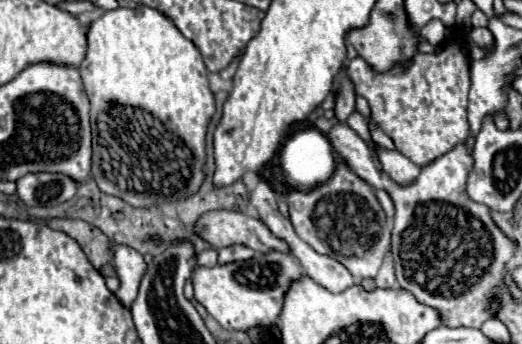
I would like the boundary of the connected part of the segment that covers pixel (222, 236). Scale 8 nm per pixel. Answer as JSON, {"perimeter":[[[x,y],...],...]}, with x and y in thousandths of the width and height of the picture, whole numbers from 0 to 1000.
{"perimeter":[[[398,613],[391,619],[375,654],[372,654],[372,677],[395,701],[402,701],[410,718],[437,718],[437,712],[448,712],[448,706],[460,706],[460,712],[475,712],[479,724],[487,730],[502,730],[502,735],[517,735],[517,730],[536,730],[536,735],[548,735],[556,741],[556,712],[529,689],[494,631],[475,631],[460,613]]]}

